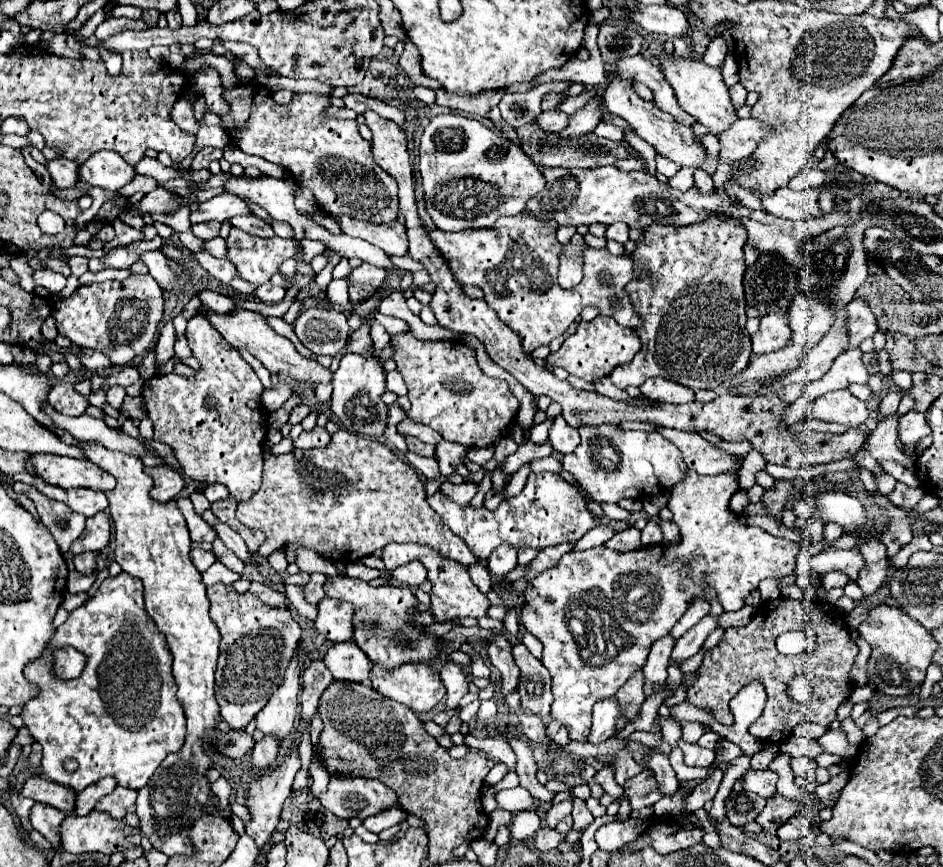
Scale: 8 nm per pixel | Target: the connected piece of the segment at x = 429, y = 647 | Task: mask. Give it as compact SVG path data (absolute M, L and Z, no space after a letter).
M328 578L324 584L324 592L330 598L346 600L354 606L354 642L358 648L378 666L382 668L400 668L408 662L424 662L428 664L432 658L444 658L446 642L436 638L434 634L424 632L424 626L414 622L414 614L418 610L418 598L408 586L382 586L370 588L364 580L354 578Z

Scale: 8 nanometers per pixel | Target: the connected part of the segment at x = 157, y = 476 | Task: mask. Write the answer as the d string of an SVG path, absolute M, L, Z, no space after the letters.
M168 464L146 466L144 470L154 480L154 486L150 490L150 496L156 502L170 502L170 500L174 500L180 494L180 490L184 488L182 474L176 472L176 470L172 470Z

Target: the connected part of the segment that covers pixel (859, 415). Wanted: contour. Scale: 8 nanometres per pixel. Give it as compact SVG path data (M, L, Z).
M848 390L828 392L812 402L812 416L818 420L846 424L848 428L860 426L868 418L866 402L852 396Z

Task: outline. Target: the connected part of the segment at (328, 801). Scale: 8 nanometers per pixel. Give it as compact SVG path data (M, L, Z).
M330 778L328 792L318 800L340 818L368 818L398 804L398 794L380 780L368 778Z

